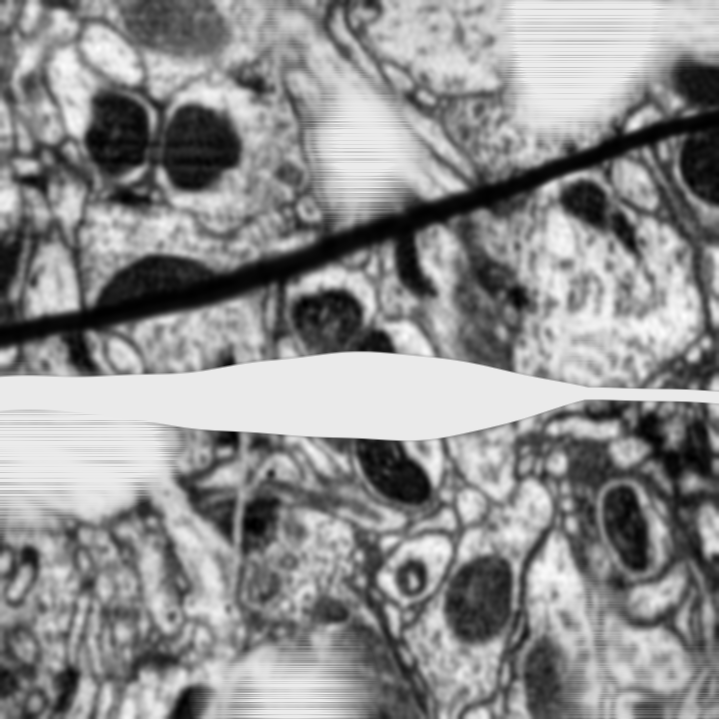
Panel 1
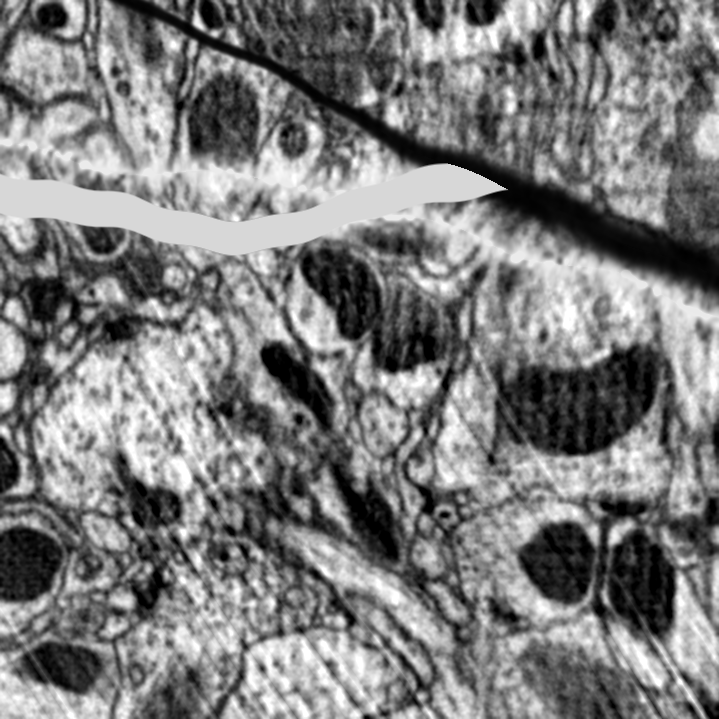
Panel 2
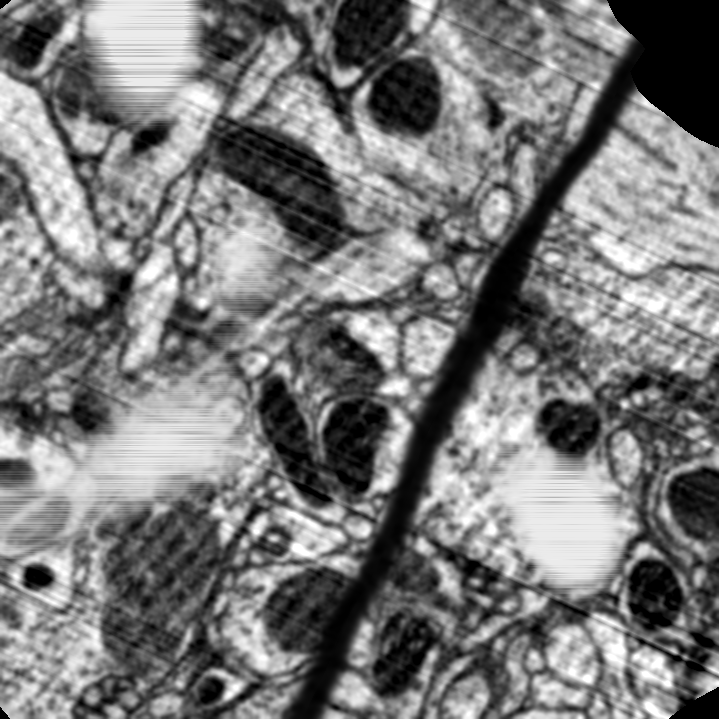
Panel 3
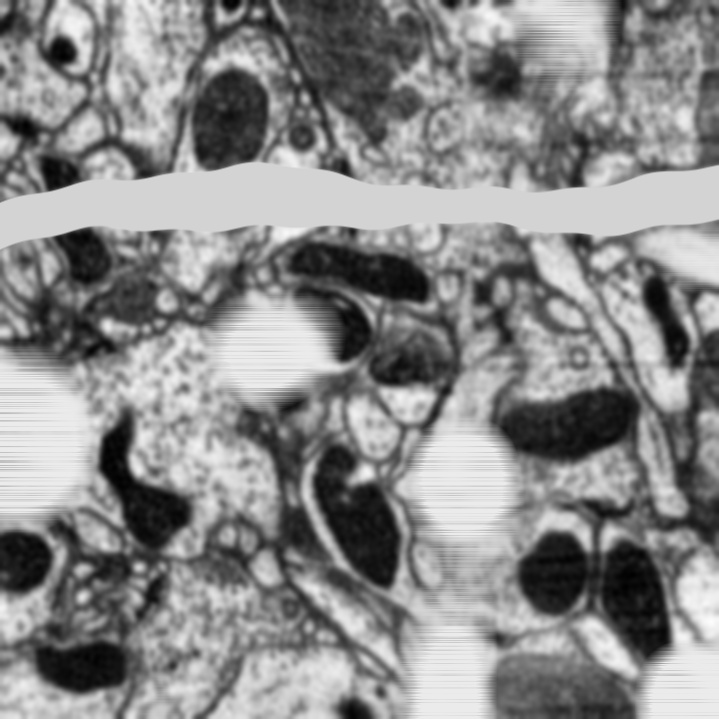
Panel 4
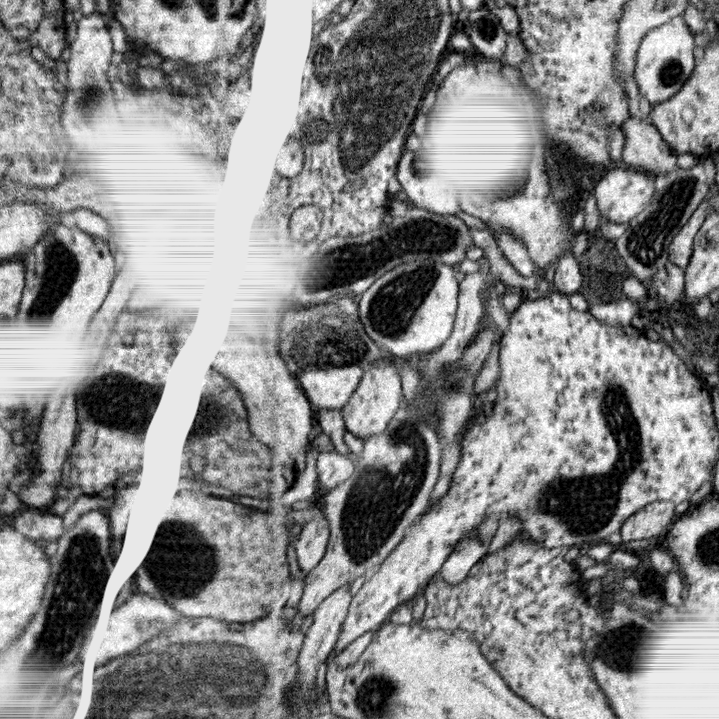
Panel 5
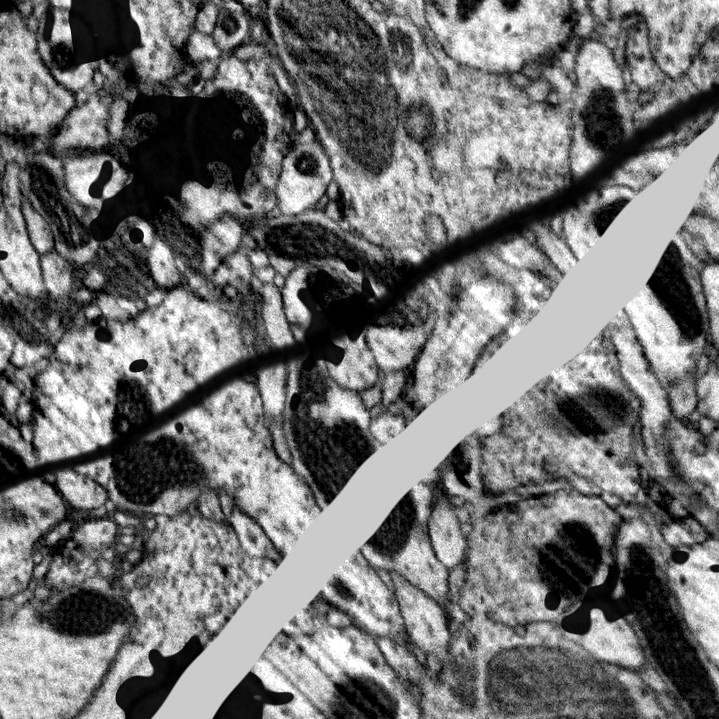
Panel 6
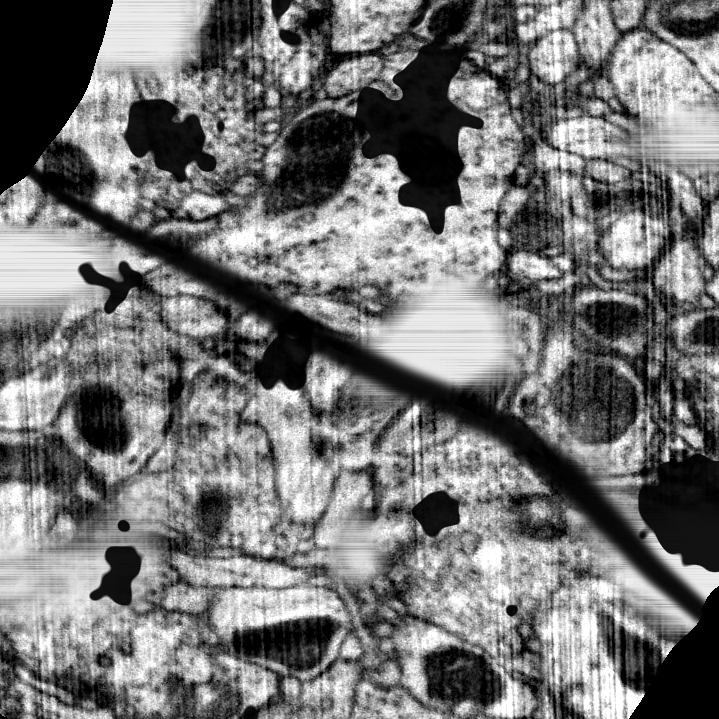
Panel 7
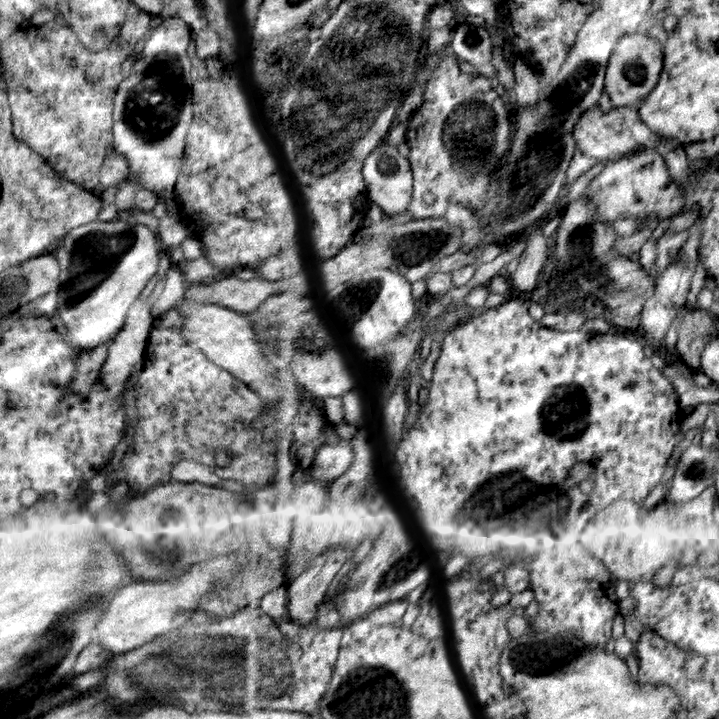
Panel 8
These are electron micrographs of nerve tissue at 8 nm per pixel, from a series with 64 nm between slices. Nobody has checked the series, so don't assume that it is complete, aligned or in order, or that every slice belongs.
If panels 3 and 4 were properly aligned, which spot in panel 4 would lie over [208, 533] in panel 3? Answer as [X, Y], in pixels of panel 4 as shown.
[342, 96]

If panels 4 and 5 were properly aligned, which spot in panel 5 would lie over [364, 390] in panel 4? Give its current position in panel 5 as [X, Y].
[380, 370]

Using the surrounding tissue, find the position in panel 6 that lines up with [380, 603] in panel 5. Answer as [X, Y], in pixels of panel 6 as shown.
[361, 604]

